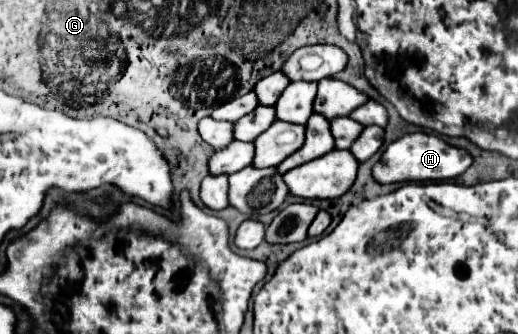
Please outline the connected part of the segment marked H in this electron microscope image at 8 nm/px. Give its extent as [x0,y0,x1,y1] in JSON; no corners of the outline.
[372,132,472,184]

